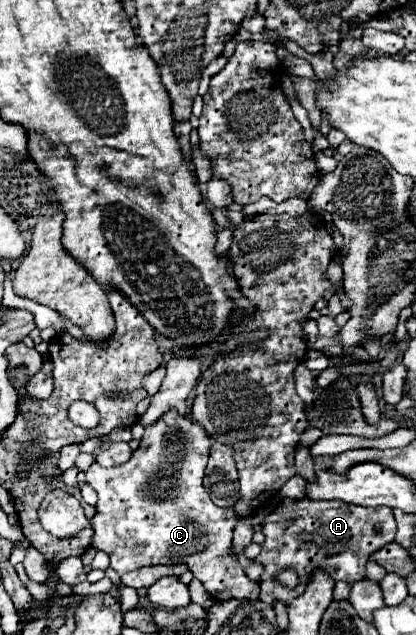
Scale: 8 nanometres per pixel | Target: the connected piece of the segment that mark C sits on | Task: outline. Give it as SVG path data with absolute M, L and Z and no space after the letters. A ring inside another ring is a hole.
M171 410L165 414L165 418L161 418L161 422L145 428L141 446L133 452L129 462L117 468L103 468L93 462L85 474L85 482L97 492L97 514L91 520L95 530L91 546L95 550L107 552L111 558L111 568L119 574L139 570L143 566L185 564L215 600L255 600L259 596L259 582L247 578L245 570L239 566L237 554L231 552L233 530L239 522L239 514L232 508L215 506L203 488L209 446L211 440L205 428L191 426L185 416L179 416L177 410Z

